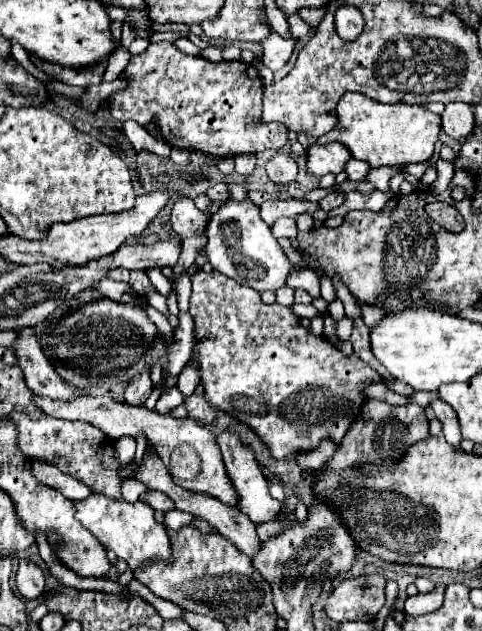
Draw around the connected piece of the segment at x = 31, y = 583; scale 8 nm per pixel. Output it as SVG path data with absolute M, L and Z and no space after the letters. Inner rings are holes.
M20 560L18 572L16 572L16 586L18 586L18 592L28 600L42 596L44 594L42 568L32 560Z

